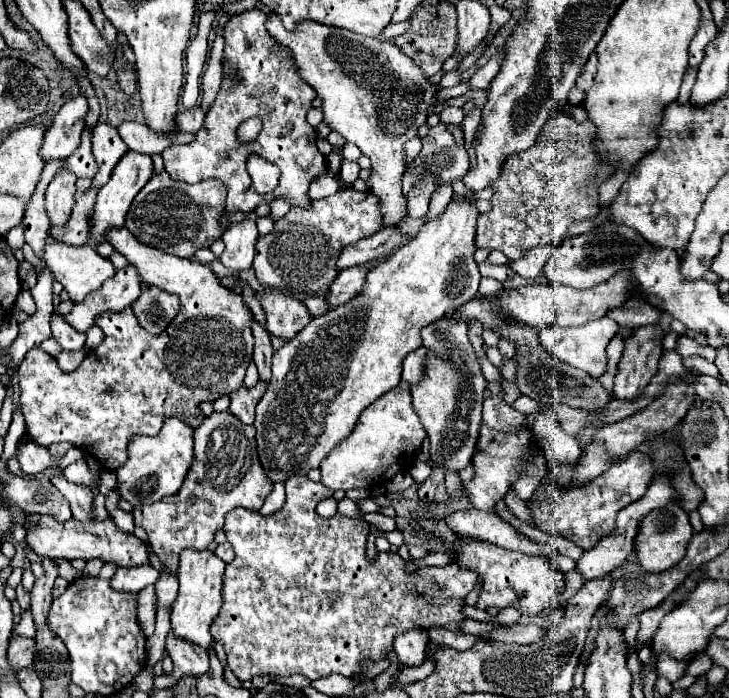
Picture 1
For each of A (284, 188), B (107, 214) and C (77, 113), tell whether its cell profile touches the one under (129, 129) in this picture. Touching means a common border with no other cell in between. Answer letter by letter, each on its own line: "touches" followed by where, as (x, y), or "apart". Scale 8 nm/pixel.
A: touches (179, 144)
B: touches (140, 152)
C: apart

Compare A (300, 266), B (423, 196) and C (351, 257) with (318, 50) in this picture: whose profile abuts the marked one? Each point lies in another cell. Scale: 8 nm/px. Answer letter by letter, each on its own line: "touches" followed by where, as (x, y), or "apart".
A: touches (378, 205)
B: touches (403, 194)
C: touches (391, 226)

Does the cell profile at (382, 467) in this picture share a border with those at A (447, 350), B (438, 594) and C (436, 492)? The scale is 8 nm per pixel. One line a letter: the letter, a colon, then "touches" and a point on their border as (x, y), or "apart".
A: touches (411, 394)
B: touches (326, 486)
C: apart

